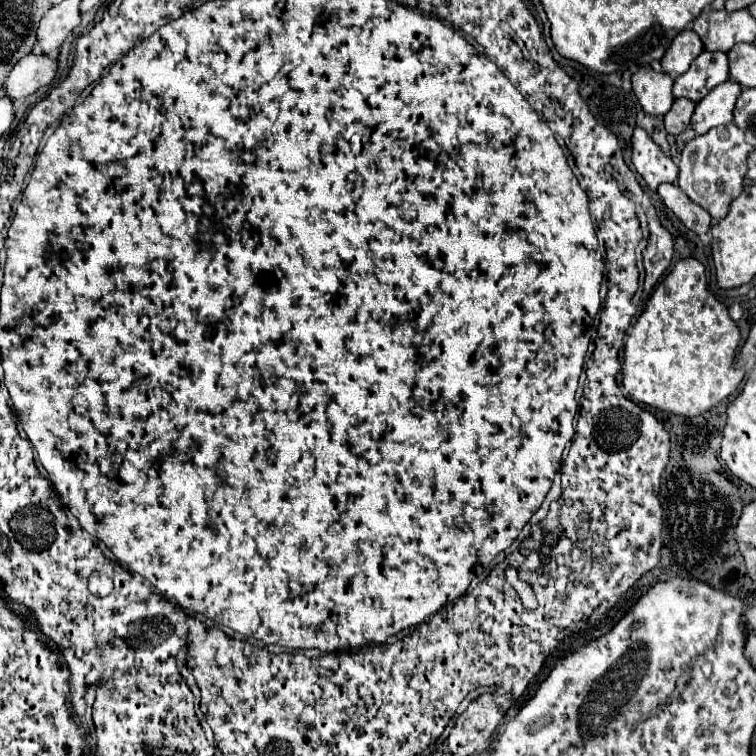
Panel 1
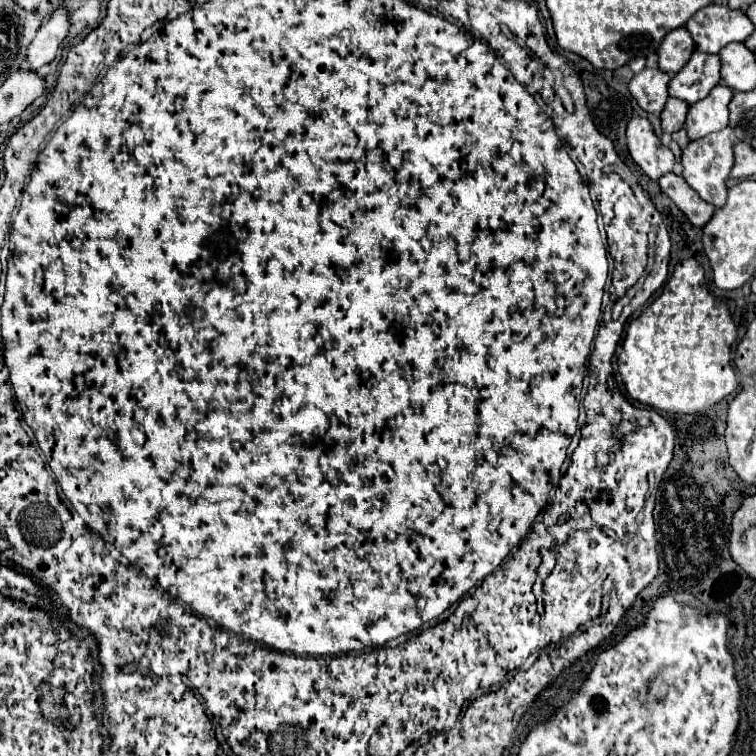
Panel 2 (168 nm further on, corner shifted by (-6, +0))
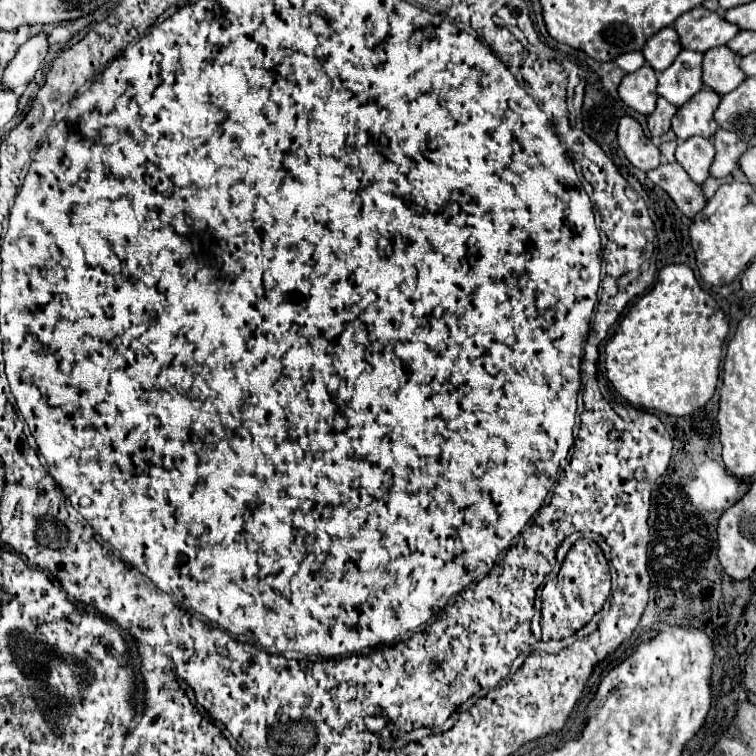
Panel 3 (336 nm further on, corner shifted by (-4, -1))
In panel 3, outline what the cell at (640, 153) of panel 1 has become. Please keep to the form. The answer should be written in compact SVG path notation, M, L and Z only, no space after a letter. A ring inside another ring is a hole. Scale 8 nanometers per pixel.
M622 116L618 124L618 144L624 150L626 158L644 172L650 172L660 166L660 150L644 134L640 122L632 116Z

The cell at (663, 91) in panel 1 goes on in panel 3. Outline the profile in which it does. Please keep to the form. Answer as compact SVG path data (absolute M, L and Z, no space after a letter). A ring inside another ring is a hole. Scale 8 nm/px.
M646 64L640 70L622 78L618 94L626 102L626 106L648 116L650 112L654 112L654 104L658 100L656 84L658 84L656 72Z

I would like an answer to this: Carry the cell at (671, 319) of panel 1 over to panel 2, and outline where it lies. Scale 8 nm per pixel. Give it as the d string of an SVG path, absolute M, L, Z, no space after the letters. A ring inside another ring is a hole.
M696 259L680 261L658 297L630 319L626 337L616 351L618 371L628 395L666 413L710 409L740 387L730 365L730 347L736 335L726 305L708 291L700 263Z

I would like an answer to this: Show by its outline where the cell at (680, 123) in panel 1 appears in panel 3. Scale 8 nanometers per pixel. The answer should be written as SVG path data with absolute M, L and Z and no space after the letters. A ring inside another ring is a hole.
M658 98L656 110L648 116L648 128L650 128L652 136L666 134L670 130L670 120L676 112L678 112L678 108L674 104L670 104L666 98Z

